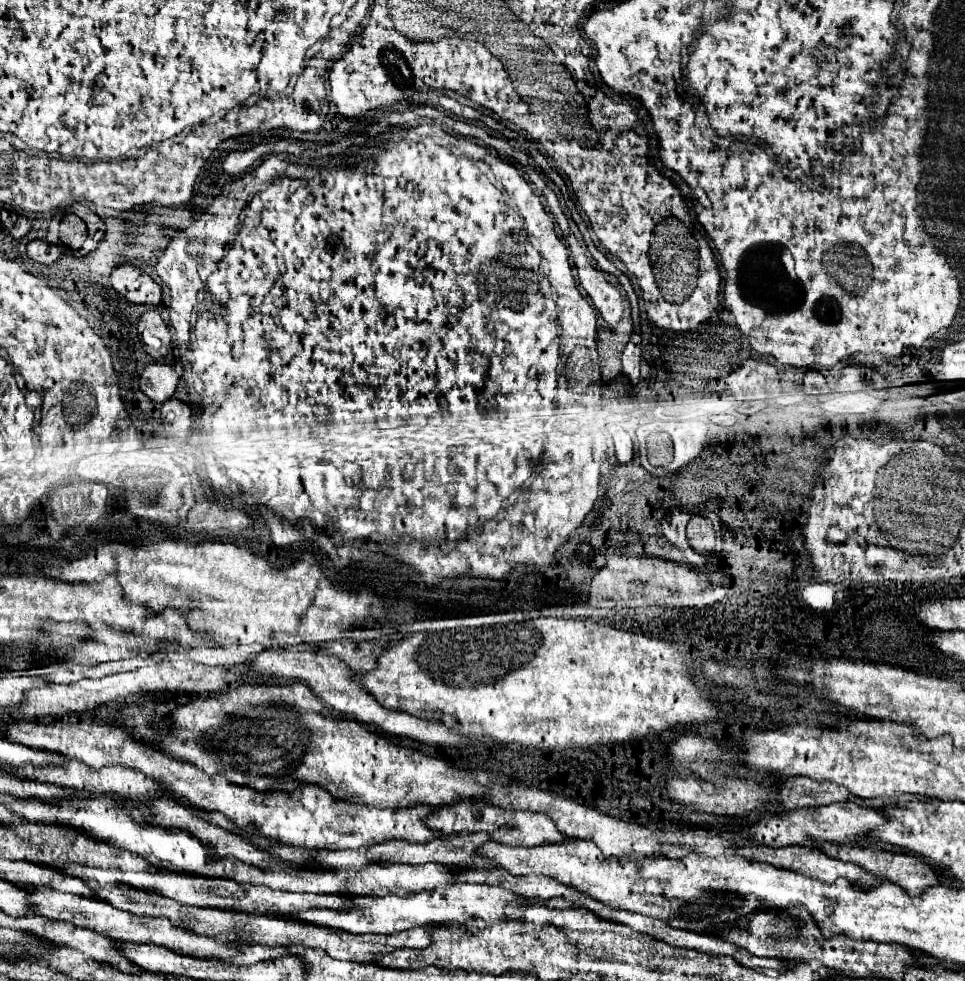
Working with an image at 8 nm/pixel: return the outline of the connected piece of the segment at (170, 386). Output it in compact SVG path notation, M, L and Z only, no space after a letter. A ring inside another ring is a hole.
M154 362L140 376L140 388L152 402L166 402L176 392L178 374L170 364Z

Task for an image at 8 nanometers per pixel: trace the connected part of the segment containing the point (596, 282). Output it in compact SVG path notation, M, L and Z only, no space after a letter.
M578 258L576 268L578 268L578 280L580 280L582 288L586 290L588 298L592 300L592 304L596 306L596 310L600 312L600 316L606 320L606 324L616 326L618 320L622 318L622 310L624 310L618 288L612 286L606 280L604 272L594 268L588 262L588 258Z

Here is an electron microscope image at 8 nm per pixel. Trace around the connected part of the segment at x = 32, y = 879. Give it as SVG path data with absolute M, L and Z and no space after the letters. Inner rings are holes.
M10 862L8 864L8 880L16 882L16 884L32 884L32 886L40 886L40 884L48 884L50 878L46 878L44 868L32 864L32 862Z

